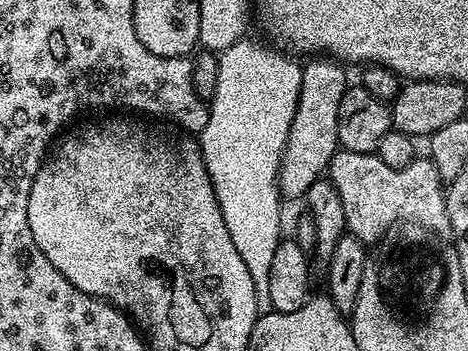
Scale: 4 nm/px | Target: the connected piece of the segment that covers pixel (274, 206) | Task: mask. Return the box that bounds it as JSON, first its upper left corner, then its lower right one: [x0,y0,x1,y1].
[200,36,302,312]

